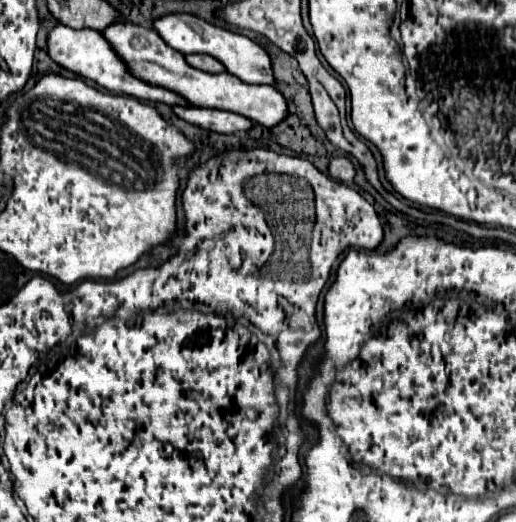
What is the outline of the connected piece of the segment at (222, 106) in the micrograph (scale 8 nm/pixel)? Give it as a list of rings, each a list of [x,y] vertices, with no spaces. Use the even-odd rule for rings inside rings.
[[[117,22],[117,24],[111,24],[111,28],[107,28],[103,32],[103,36],[111,42],[115,52],[119,52],[119,56],[127,62],[127,66],[135,66],[137,78],[141,78],[149,84],[155,84],[155,86],[165,86],[165,88],[177,92],[179,96],[183,96],[193,106],[235,112],[235,114],[241,114],[261,126],[267,126],[267,128],[281,124],[289,114],[285,96],[281,92],[277,92],[273,86],[245,84],[227,72],[221,72],[221,74],[199,72],[197,68],[193,68],[185,62],[183,54],[171,50],[153,28],[145,28],[145,26],[137,26],[137,24],[129,24],[129,22]]]

